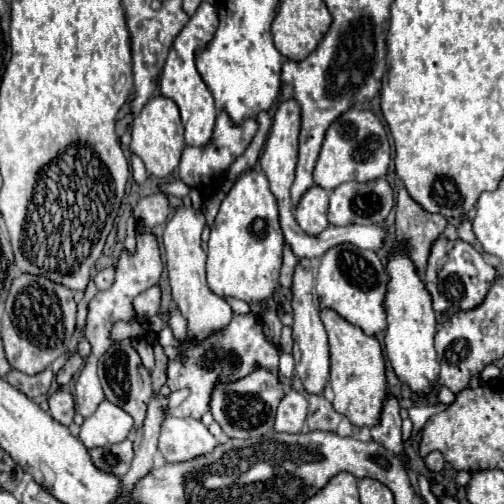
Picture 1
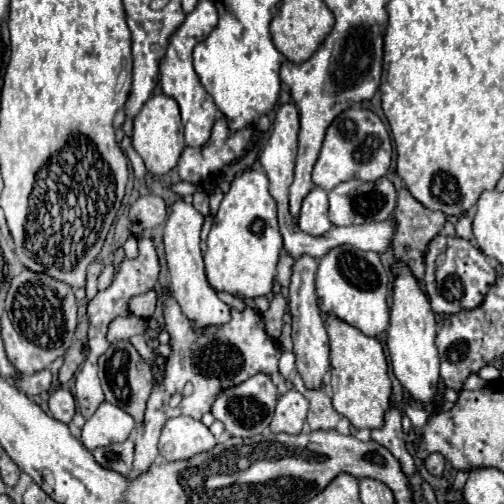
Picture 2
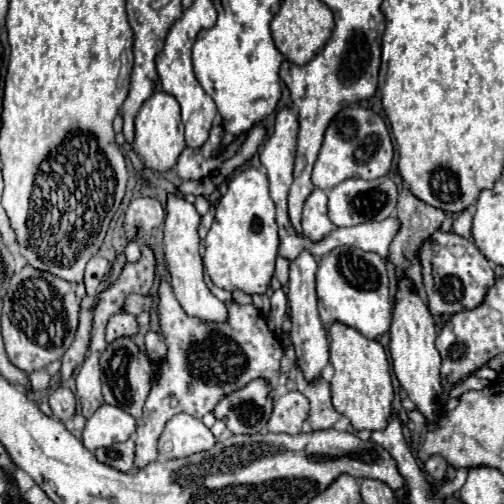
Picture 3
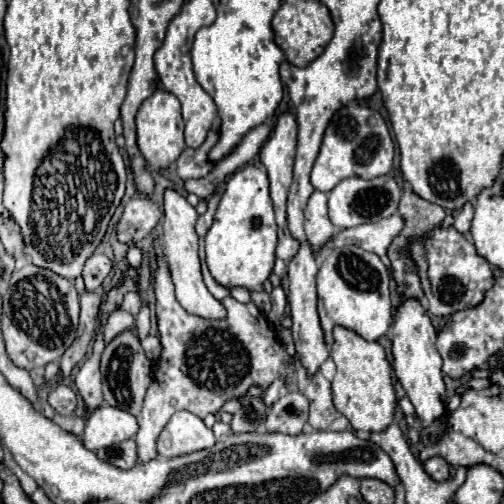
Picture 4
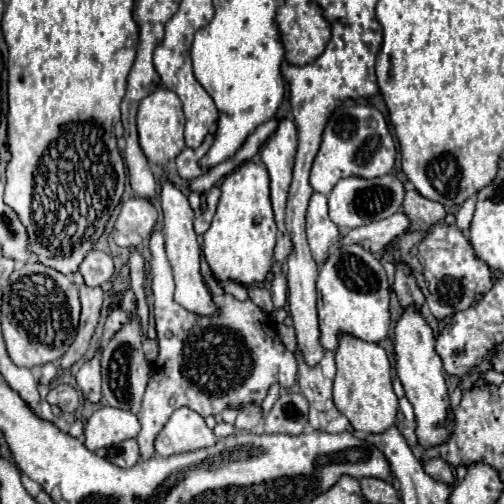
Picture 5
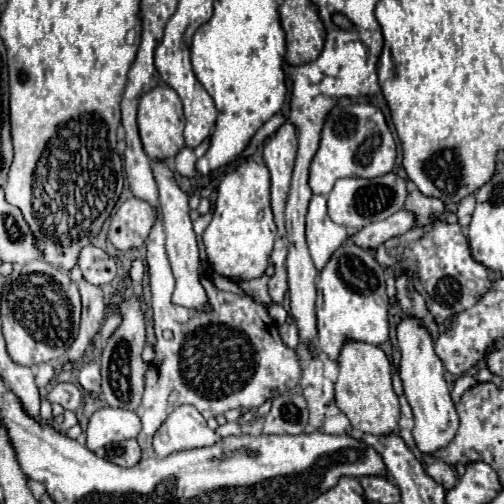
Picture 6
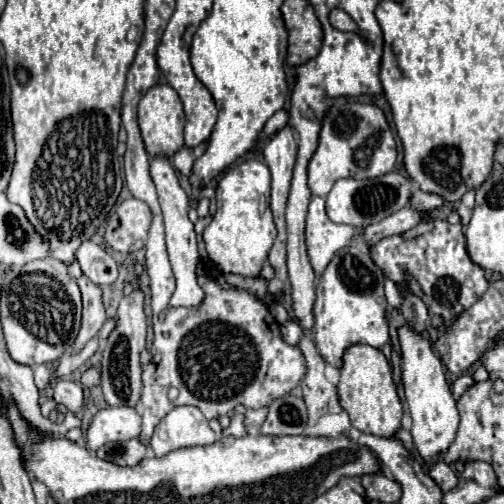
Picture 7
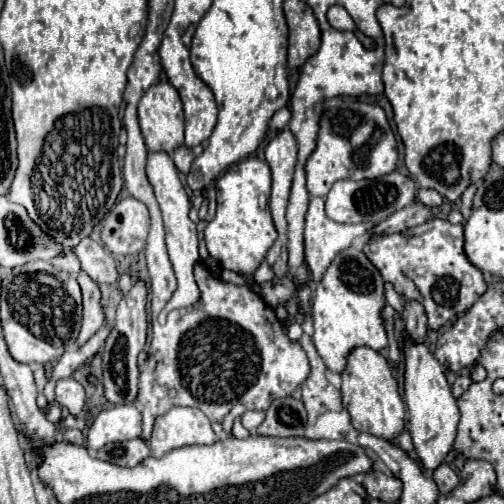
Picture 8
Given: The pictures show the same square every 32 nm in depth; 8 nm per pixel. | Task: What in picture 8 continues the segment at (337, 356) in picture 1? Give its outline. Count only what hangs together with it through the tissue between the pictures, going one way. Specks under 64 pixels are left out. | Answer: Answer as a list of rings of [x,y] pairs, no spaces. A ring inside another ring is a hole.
[[[368,346],[352,348],[346,356],[342,370],[342,406],[352,418],[352,426],[358,432],[380,436],[386,440],[396,438],[404,430],[404,402],[398,394],[398,382],[390,372],[388,360]]]

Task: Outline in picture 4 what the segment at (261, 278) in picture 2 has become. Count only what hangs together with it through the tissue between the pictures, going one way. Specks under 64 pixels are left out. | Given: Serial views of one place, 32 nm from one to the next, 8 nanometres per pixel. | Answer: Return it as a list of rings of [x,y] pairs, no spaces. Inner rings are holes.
[[[246,164],[238,168],[226,182],[226,192],[220,198],[214,222],[204,238],[206,264],[214,280],[224,288],[246,288],[248,292],[262,292],[276,260],[276,222],[274,204],[268,194],[266,170]]]

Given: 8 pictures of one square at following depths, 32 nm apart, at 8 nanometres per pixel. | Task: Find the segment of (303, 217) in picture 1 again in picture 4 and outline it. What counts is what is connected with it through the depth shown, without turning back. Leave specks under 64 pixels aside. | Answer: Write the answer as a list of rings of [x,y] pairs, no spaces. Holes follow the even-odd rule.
[[[314,190],[312,196],[308,198],[308,204],[304,210],[304,230],[306,230],[308,242],[314,250],[324,246],[332,238],[332,234],[338,230],[328,218],[326,194],[320,190]]]

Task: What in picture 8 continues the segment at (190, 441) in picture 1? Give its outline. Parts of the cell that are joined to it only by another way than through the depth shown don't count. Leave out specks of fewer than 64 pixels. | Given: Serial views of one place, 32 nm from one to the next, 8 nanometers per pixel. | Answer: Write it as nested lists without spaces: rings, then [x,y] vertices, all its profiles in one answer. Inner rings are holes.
[[[178,406],[156,420],[148,446],[156,458],[162,458],[174,448],[214,442],[216,434],[210,426],[210,420],[198,408]]]

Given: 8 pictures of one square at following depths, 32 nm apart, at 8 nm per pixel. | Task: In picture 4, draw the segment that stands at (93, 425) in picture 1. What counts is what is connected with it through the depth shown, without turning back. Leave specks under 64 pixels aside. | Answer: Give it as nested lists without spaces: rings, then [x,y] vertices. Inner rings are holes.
[[[104,404],[86,420],[82,440],[88,450],[98,450],[132,438],[136,430],[136,418],[130,412]]]

